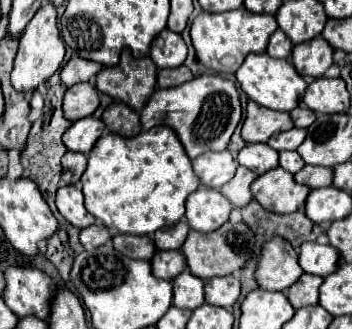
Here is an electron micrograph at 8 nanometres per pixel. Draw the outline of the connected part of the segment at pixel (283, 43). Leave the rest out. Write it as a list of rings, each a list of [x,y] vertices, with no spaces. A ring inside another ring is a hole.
[[[275,30],[269,38],[269,46],[267,46],[267,54],[273,58],[289,58],[291,56],[291,40],[283,34],[283,30]]]

